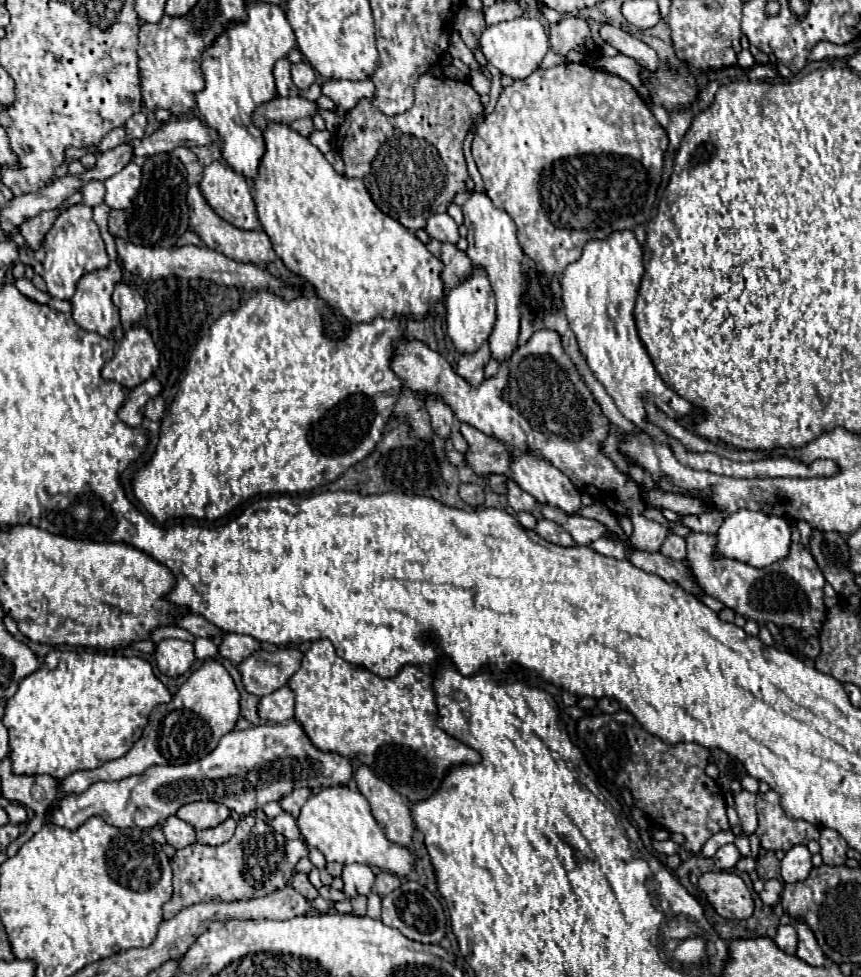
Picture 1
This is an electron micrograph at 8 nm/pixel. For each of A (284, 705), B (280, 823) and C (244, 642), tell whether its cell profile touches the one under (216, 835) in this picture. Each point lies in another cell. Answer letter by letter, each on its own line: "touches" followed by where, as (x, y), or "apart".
A: apart
B: apart
C: apart

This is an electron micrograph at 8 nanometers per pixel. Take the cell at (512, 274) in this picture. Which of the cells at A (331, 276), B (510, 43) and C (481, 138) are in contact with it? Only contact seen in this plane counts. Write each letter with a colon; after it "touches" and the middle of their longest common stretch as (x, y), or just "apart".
A: apart
B: apart
C: touches (510, 217)

